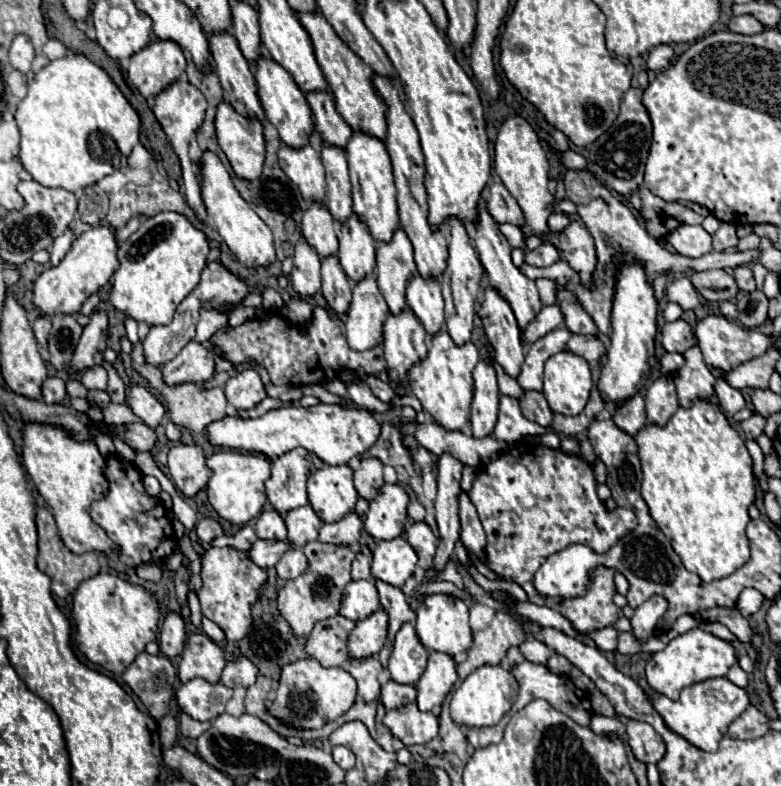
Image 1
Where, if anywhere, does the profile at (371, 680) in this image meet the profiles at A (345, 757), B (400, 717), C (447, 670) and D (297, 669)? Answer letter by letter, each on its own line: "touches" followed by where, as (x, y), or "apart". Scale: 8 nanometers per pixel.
A: apart
B: apart
C: apart
D: touches (353, 679)

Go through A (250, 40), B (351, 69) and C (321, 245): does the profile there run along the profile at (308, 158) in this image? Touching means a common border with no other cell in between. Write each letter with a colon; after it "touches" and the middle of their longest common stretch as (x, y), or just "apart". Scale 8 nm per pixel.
A: apart
B: apart
C: touches (316, 200)

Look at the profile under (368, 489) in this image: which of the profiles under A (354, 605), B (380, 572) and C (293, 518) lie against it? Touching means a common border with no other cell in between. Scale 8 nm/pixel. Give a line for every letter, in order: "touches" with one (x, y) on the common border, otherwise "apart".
A: apart
B: apart
C: apart

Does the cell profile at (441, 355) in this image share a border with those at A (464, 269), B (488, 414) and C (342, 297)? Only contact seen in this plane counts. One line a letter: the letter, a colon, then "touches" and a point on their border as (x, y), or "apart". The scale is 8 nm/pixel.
A: touches (453, 339)
B: touches (473, 390)
C: apart

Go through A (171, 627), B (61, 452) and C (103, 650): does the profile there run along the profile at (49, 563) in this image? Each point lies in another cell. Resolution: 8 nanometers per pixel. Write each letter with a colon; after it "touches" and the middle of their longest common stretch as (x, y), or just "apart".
A: apart
B: touches (63, 541)
C: touches (86, 579)

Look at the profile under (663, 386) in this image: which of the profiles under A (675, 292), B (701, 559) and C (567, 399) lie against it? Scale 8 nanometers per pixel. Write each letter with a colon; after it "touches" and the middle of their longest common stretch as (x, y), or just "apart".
A: apart
B: touches (666, 423)
C: apart

